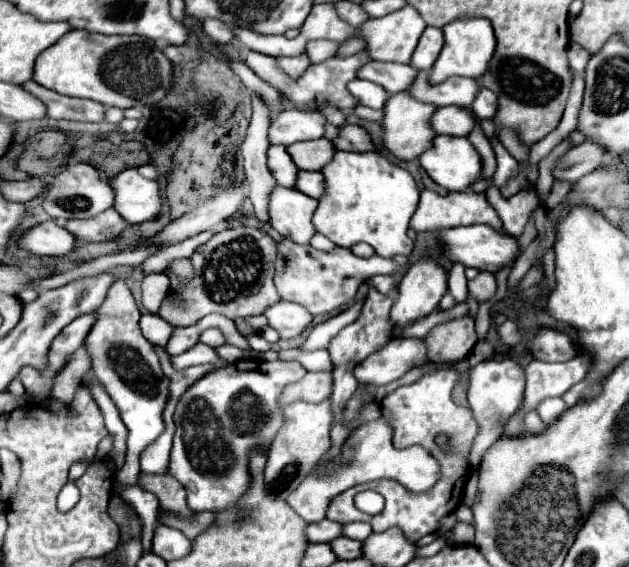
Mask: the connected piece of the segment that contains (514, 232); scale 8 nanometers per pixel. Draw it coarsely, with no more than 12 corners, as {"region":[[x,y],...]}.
{"region":[[495,186],[487,198],[499,212],[505,232],[523,234],[539,198],[533,188],[503,198]]}

